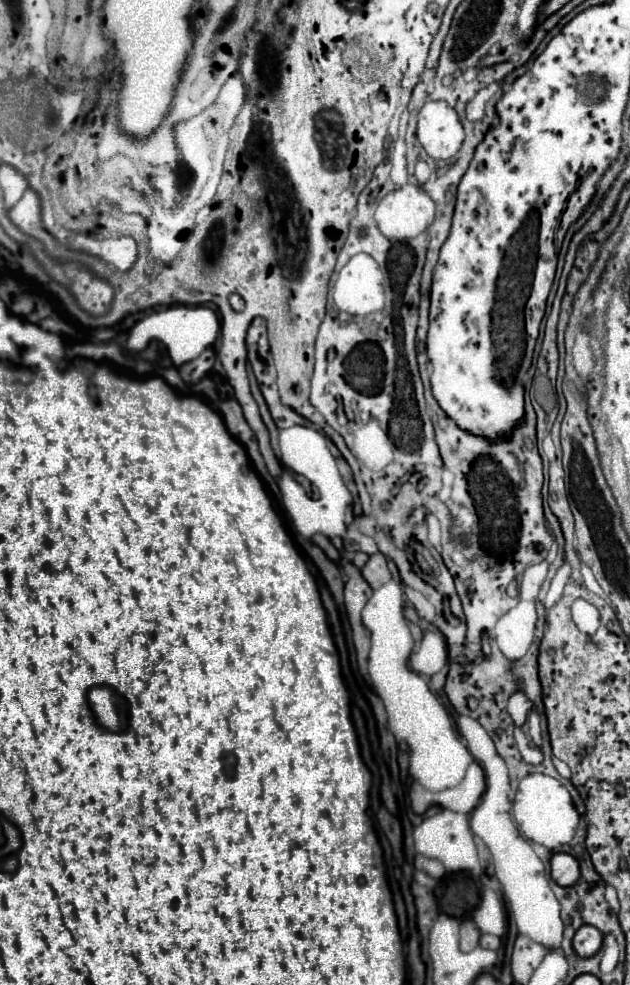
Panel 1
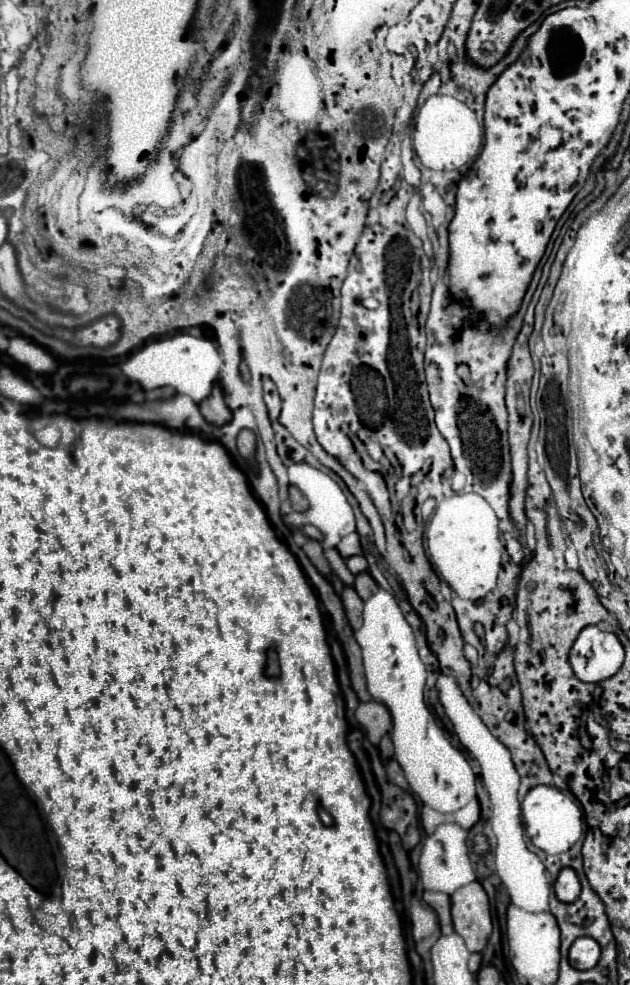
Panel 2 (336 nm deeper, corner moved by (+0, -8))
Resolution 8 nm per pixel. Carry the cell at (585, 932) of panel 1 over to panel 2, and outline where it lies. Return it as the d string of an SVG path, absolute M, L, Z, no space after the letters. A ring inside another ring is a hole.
M582 937L582 939L576 939L570 947L570 965L574 969L590 969L598 963L600 959L600 947L594 939L590 937Z

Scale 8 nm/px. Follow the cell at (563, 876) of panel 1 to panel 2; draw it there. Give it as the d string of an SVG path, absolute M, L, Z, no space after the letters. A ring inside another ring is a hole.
M564 867L554 883L554 891L556 891L556 897L564 903L576 901L580 895L580 881L576 877L576 871L570 867Z

